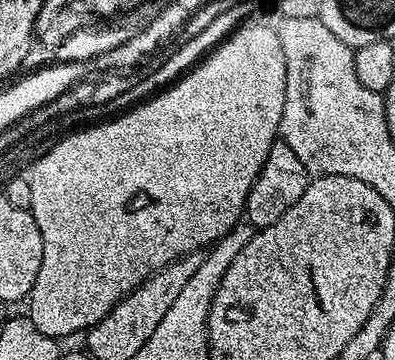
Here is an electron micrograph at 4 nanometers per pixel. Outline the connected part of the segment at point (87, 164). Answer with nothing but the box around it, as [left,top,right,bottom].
[29,24,287,339]

